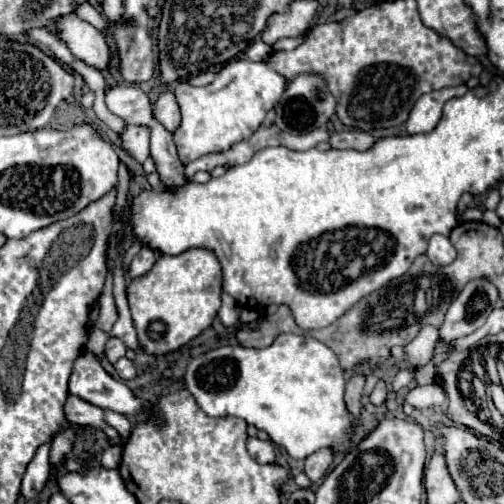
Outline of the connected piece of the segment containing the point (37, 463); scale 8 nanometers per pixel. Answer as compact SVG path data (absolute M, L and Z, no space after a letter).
M42 444L26 468L26 474L22 480L22 496L36 498L44 488L46 478L48 478L48 444Z

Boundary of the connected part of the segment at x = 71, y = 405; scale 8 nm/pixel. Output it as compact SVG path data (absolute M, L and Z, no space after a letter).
M68 396L66 404L64 404L64 414L66 414L66 420L70 424L98 428L110 439L115 439L119 436L118 432L106 422L102 408L98 408L94 404L88 404L88 402L84 402L84 400L76 398L76 396Z

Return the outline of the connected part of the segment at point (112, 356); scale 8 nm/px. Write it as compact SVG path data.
M108 338L106 348L104 348L104 354L106 354L108 362L114 364L118 358L122 358L126 354L126 346L118 338Z

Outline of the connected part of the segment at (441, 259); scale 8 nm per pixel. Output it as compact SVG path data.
M434 234L428 242L428 250L426 250L426 256L434 262L434 264L440 264L440 266L446 266L448 262L452 262L456 258L456 250L454 246L450 244L450 240L442 234Z

